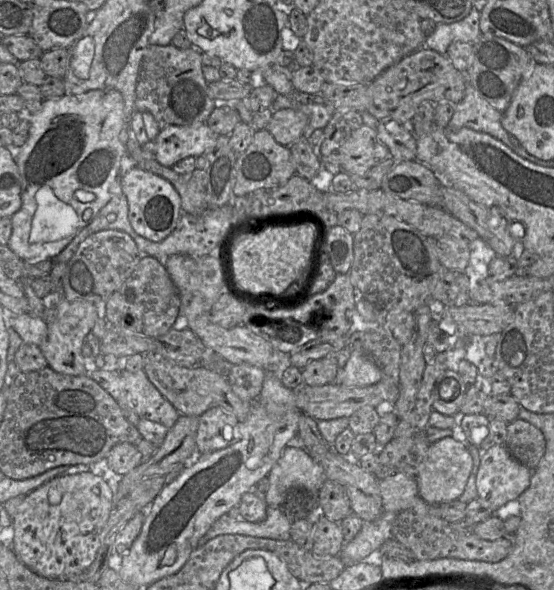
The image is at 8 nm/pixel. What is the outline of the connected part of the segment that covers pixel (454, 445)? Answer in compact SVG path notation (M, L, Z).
M453 437L443 438L430 445L416 481L419 496L430 505L459 500L463 494L473 468L473 459L467 442L460 442Z

